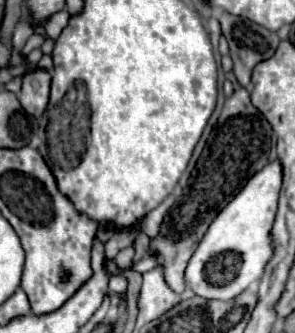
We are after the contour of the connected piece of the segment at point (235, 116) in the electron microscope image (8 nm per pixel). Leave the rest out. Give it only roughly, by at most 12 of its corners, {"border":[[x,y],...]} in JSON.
{"border":[[226,98],[188,194],[150,240],[176,294],[212,220],[268,164],[272,128]]}

